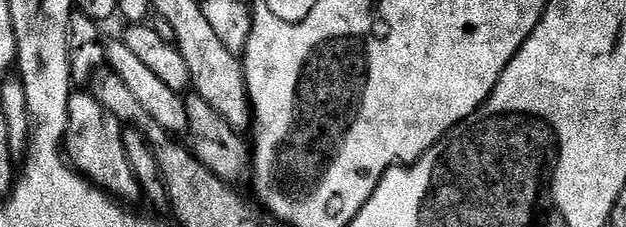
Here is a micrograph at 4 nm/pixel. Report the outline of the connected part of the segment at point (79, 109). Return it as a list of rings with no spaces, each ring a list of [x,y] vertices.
[[[90,92],[71,93],[68,104],[68,128],[66,129],[66,141],[64,143],[64,153],[71,166],[106,191],[111,198],[121,200],[126,204],[134,204],[137,198],[143,197],[140,184],[132,172],[132,164],[128,164],[128,152],[124,150],[124,127],[122,123],[112,116],[104,104],[95,98]]]

